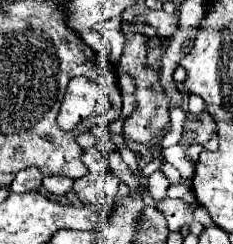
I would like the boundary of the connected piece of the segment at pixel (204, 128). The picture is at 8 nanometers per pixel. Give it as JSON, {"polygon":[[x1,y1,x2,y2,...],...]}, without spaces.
{"polygon":[[204,112,204,116,198,118,198,134,196,134,196,140,194,140,194,142,206,144,210,132,214,132,214,120]]}

